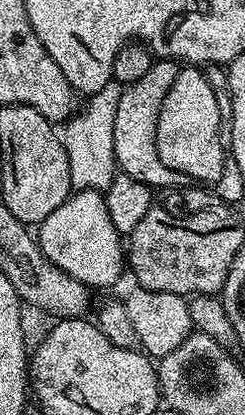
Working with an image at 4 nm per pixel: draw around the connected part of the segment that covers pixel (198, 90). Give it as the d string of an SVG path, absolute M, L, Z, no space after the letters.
M191 65L181 67L158 113L156 146L161 163L196 182L210 186L221 183L227 159L224 134L220 132L223 122L221 106L205 71Z

